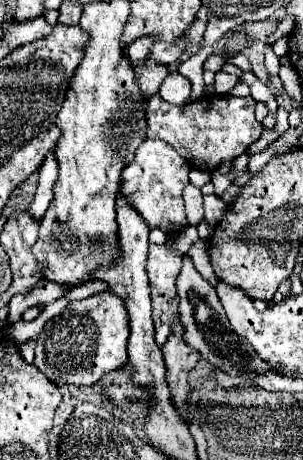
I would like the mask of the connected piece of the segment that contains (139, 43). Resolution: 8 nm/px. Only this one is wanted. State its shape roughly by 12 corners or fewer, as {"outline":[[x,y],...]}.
{"outline":[[139,38],[125,48],[131,62],[143,64],[155,40]]}

